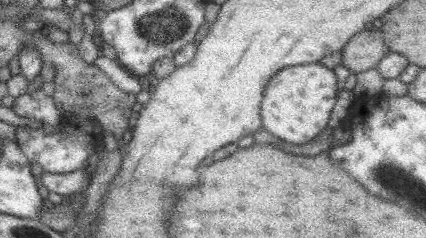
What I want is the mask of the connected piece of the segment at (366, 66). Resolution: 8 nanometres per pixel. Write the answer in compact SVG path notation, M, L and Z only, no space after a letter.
M362 30L343 45L341 65L355 75L376 68L390 50L383 42L381 30Z

